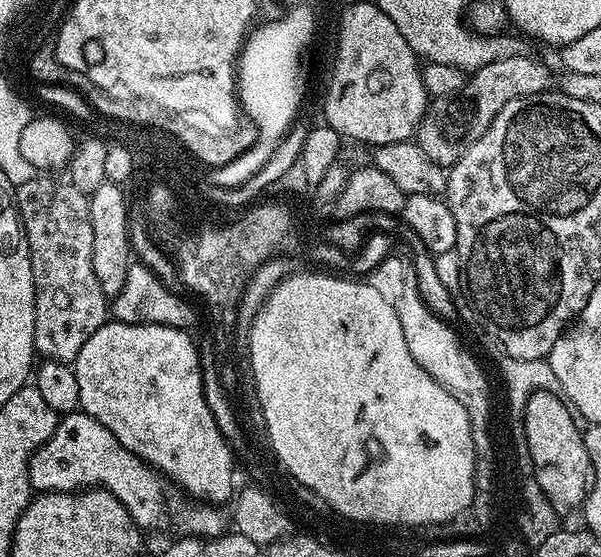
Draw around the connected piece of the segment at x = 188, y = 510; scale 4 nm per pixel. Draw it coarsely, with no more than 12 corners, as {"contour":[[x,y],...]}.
{"contour":[[60,417],[32,491],[108,490],[144,532],[220,538],[218,505],[170,494],[105,424]]}

